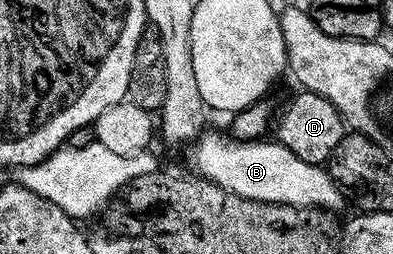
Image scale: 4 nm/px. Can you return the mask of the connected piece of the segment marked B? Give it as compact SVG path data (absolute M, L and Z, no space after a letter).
M206 131L193 142L194 165L198 168L195 170L206 180L214 181L244 199L256 199L277 205L308 205L327 211L335 211L334 209L344 205L338 184L330 178L329 172L322 165L296 159L296 155L288 151L288 147L279 145L274 139L239 141L223 133Z

